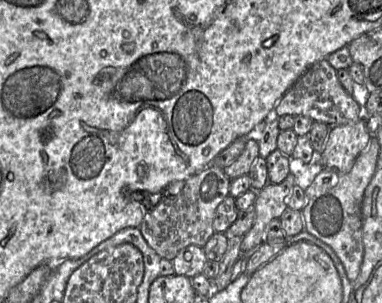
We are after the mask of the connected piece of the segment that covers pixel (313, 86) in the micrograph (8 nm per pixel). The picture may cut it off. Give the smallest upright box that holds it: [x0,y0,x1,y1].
[273,59,364,127]

